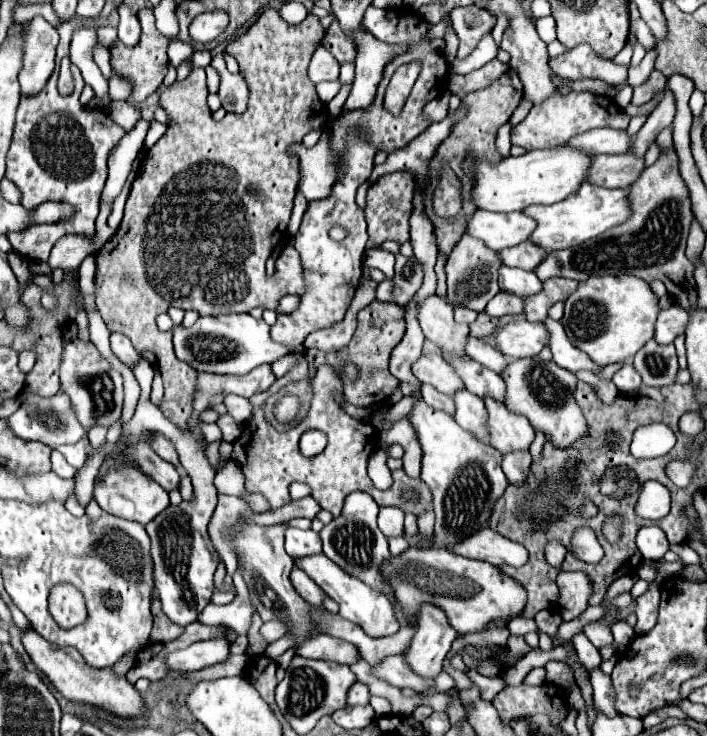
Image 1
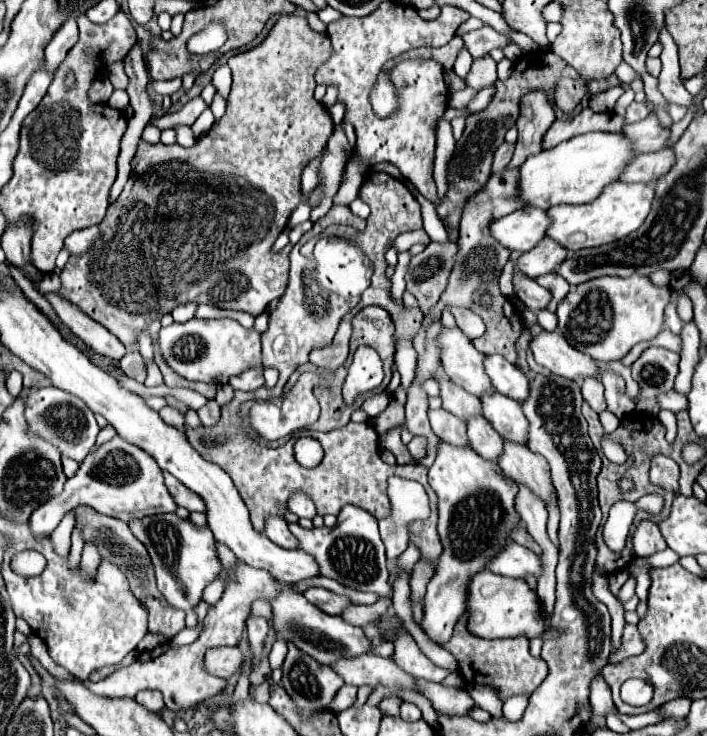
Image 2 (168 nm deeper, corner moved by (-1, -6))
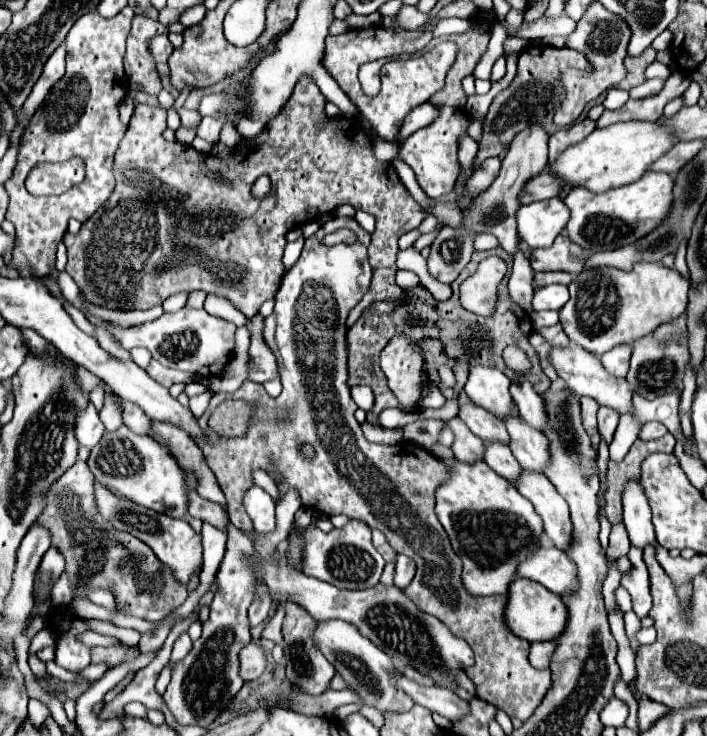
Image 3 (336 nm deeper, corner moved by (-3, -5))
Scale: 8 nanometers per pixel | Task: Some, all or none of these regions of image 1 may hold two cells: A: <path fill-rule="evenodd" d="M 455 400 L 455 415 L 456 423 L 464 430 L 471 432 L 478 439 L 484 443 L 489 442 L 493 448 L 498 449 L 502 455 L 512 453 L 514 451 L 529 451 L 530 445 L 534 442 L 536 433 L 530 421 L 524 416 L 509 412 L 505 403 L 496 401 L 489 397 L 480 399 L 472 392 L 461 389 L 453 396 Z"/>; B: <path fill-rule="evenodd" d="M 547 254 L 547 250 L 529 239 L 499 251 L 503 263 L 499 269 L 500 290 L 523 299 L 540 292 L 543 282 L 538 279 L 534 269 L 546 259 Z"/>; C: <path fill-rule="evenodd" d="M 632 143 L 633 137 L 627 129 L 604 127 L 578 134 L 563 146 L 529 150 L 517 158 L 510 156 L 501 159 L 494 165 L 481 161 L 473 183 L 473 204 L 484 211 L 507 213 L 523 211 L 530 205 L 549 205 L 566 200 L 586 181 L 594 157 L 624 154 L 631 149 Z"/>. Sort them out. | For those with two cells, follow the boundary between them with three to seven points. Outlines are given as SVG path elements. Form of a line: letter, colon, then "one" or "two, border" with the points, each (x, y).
A: two, border (484, 399), (484, 406), (488, 414), (486, 421), (488, 441)
B: two, border (503, 265), (518, 267), (533, 271)
C: two, border (566, 143), (580, 149), (594, 156)

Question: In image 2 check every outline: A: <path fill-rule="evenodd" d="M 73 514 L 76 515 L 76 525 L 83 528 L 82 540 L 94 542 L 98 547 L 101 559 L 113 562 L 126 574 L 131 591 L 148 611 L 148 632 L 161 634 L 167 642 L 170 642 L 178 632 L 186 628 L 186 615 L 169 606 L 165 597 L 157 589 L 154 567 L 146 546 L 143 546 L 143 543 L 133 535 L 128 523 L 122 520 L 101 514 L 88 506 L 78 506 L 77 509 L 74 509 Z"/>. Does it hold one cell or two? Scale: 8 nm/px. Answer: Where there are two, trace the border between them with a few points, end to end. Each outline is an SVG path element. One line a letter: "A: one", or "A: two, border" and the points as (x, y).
A: one

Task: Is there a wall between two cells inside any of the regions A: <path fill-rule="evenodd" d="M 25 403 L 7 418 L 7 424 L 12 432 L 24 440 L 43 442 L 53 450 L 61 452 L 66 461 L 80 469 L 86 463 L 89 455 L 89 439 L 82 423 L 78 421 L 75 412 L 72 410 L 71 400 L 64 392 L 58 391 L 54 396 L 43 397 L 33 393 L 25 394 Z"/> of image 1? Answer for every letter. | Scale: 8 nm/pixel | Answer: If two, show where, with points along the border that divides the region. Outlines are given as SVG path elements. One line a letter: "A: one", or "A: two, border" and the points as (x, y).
A: one

